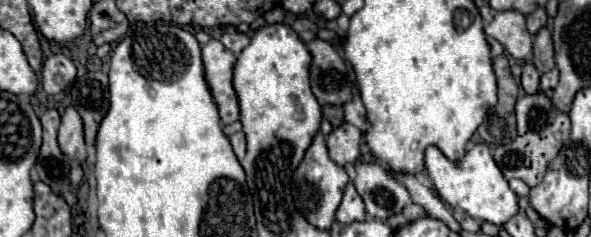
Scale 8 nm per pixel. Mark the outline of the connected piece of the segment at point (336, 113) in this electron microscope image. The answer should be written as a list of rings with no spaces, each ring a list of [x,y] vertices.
[[[324,106],[324,118],[334,126],[338,128],[342,122],[344,122],[344,110],[338,108],[338,106]]]

